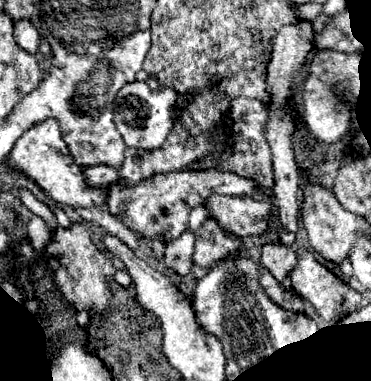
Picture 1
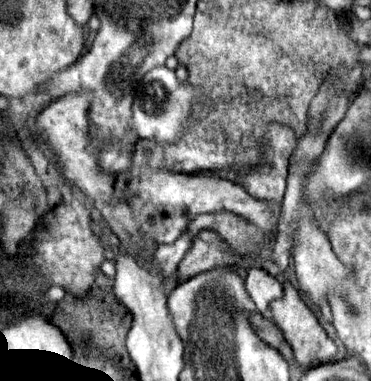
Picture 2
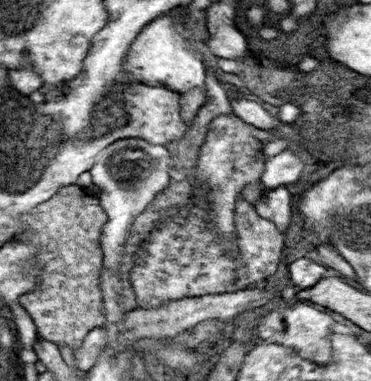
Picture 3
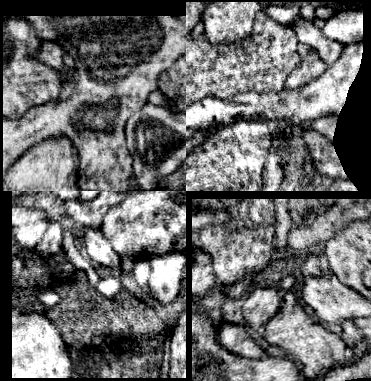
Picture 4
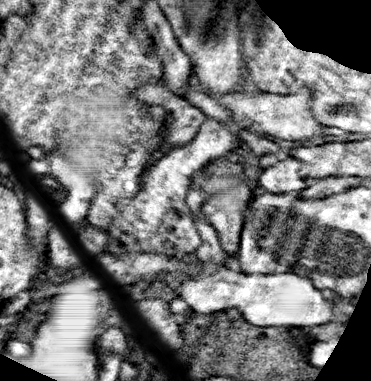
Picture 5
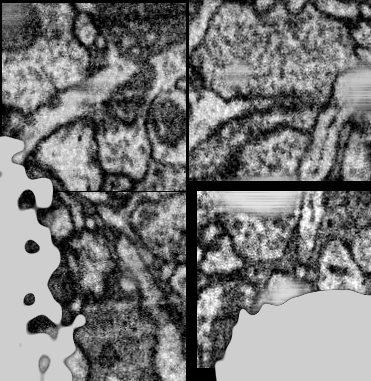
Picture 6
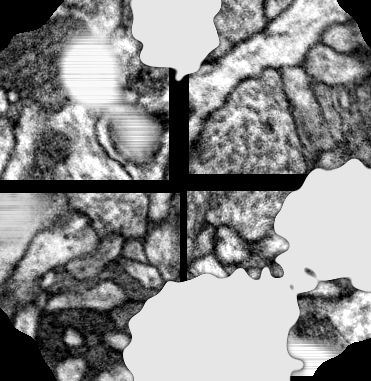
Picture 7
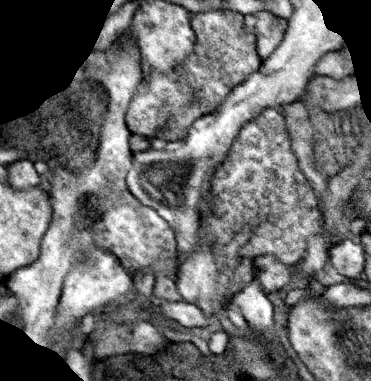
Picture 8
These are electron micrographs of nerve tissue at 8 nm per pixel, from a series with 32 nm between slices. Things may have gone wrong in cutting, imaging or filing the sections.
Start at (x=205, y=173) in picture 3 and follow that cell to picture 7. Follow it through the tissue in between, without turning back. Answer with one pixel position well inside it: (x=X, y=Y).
(x=162, y=249)

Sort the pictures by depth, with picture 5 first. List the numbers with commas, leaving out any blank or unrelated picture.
5, 2, 1, 6, 3, 4, 8, 7

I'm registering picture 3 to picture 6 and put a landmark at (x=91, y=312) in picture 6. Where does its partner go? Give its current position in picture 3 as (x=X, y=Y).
(x=318, y=79)

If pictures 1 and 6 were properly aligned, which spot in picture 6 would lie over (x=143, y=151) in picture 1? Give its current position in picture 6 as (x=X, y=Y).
(x=166, y=166)

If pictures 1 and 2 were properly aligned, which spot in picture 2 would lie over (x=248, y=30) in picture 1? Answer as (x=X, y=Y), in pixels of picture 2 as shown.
(x=304, y=59)

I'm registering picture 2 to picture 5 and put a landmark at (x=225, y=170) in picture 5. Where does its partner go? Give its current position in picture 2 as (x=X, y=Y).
(x=245, y=236)

